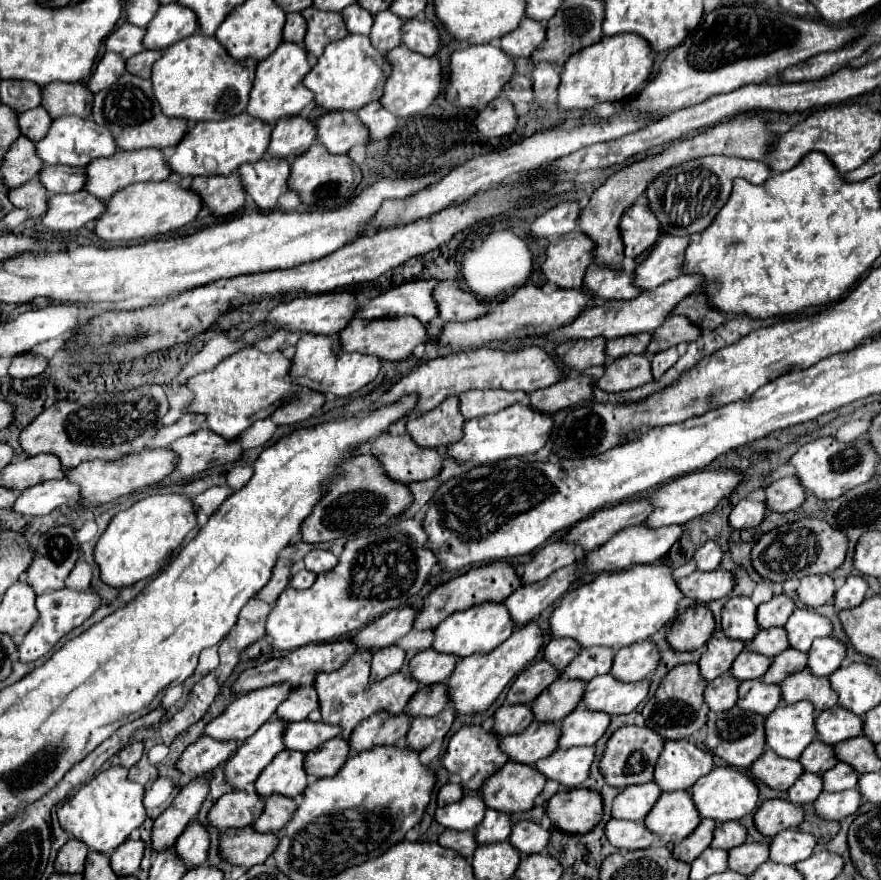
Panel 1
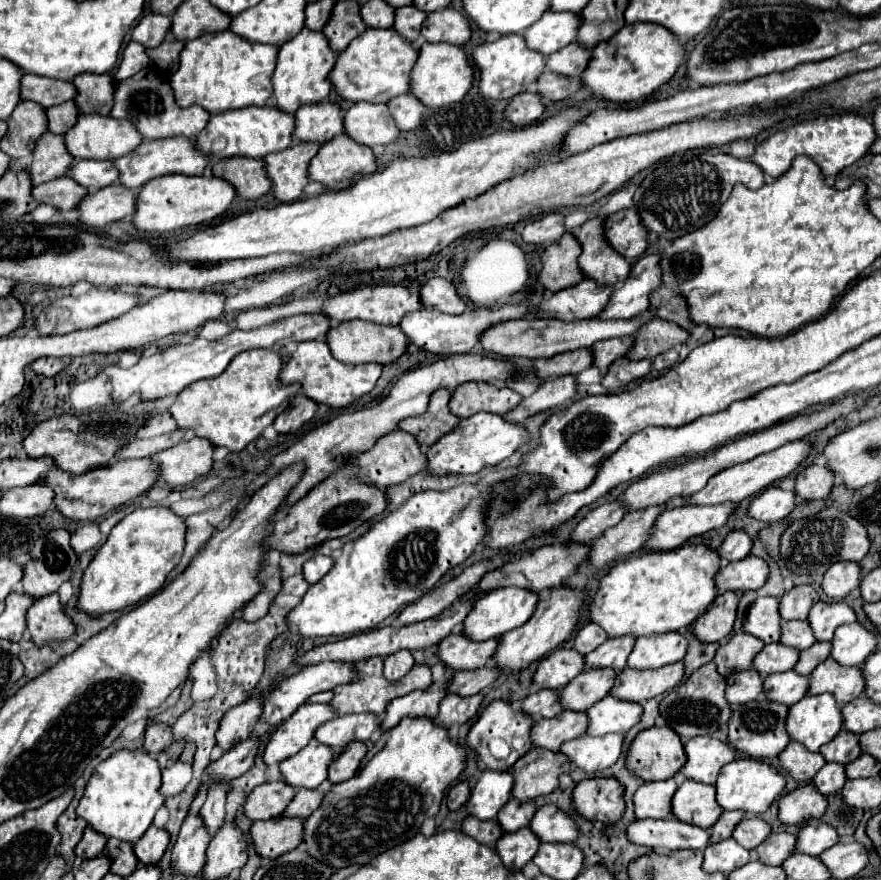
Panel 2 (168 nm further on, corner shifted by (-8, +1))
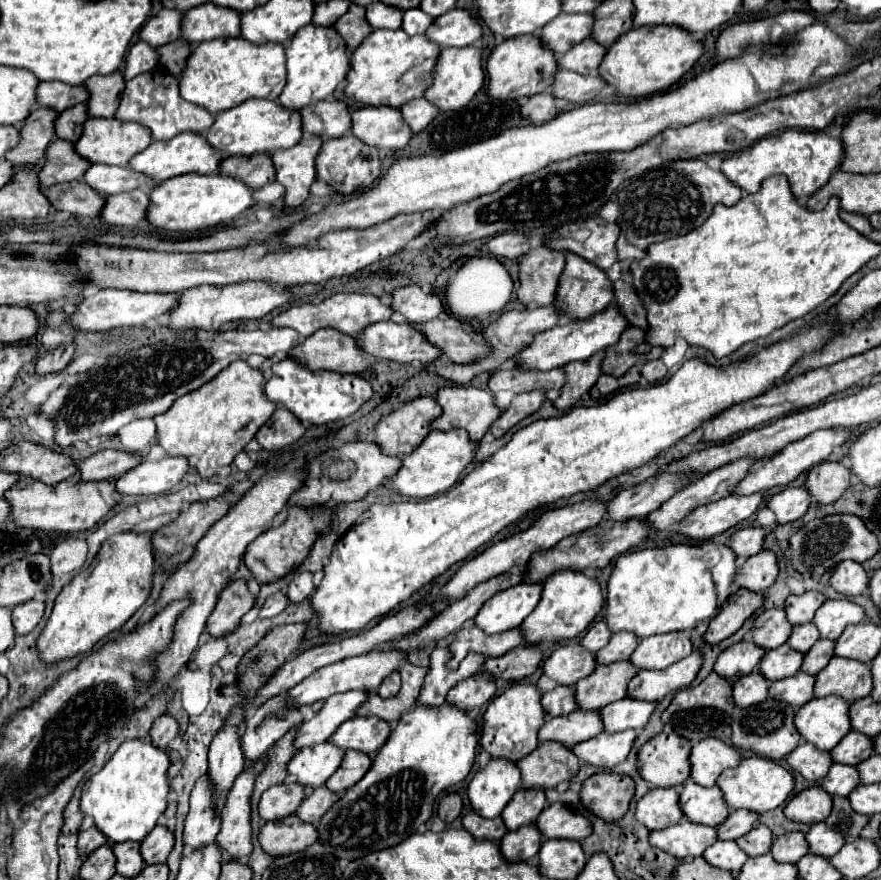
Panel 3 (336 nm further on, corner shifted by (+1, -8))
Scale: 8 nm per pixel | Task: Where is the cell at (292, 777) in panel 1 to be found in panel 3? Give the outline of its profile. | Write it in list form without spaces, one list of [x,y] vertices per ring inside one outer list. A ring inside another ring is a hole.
[[[320,743],[298,751],[288,763],[288,775],[296,777],[302,787],[316,789],[340,767],[344,751],[332,743]]]

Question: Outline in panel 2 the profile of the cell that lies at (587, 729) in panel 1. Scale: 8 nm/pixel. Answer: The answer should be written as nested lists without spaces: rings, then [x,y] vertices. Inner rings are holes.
[[[607,696],[593,704],[587,710],[589,716],[589,732],[591,736],[605,736],[611,732],[627,732],[633,728],[641,716],[643,716],[643,706],[637,702],[627,702],[627,700],[617,700],[615,696]]]

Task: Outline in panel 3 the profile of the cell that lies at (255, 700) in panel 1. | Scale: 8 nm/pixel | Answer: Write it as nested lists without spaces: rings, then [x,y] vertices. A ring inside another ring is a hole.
[[[388,649],[388,651],[370,651],[370,653],[364,653],[364,655],[356,655],[356,657],[348,657],[348,659],[342,659],[338,663],[332,663],[332,665],[326,665],[318,671],[314,671],[310,677],[306,677],[304,681],[300,681],[296,687],[292,687],[288,693],[286,693],[286,703],[290,707],[306,707],[306,705],[312,705],[314,701],[320,701],[320,699],[328,699],[336,693],[346,693],[346,691],[354,691],[354,689],[364,689],[364,691],[378,691],[382,679],[386,675],[390,675],[392,671],[398,669],[400,661],[404,659],[406,655],[400,653],[400,651],[394,651],[394,649]]]

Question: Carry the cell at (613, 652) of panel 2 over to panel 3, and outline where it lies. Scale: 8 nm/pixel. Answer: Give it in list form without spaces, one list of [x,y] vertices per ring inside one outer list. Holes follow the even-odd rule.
[[[626,631],[614,633],[610,643],[596,653],[596,663],[610,665],[616,661],[626,661],[630,659],[630,653],[636,649],[636,645],[638,645],[638,637],[634,633],[626,633]]]

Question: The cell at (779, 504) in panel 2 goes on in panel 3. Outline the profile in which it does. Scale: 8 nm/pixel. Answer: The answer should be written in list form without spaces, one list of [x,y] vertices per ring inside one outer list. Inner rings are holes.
[[[786,487],[784,491],[772,495],[766,507],[776,513],[776,523],[784,525],[800,519],[806,513],[810,501],[812,499],[804,487]]]

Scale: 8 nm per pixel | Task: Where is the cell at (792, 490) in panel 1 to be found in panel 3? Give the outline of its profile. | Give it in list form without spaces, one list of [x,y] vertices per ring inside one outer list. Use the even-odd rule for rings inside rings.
[[[824,461],[806,473],[804,487],[808,489],[810,497],[816,503],[828,505],[828,503],[834,503],[846,491],[850,477],[852,473],[844,465]]]

